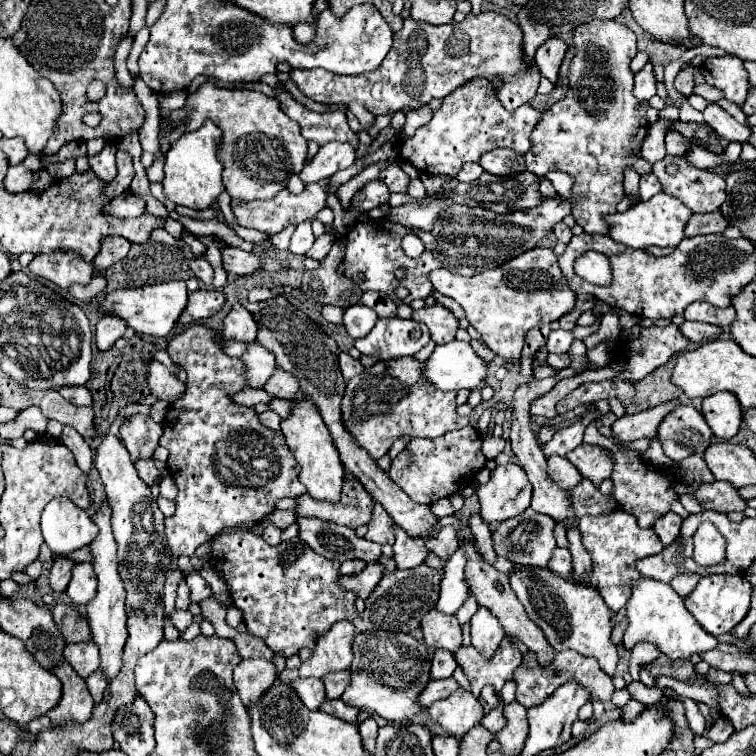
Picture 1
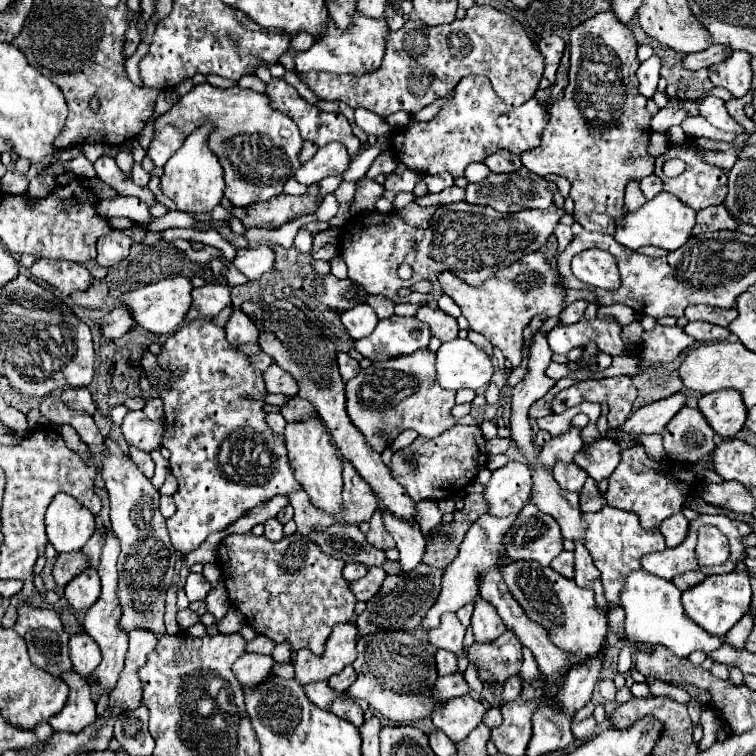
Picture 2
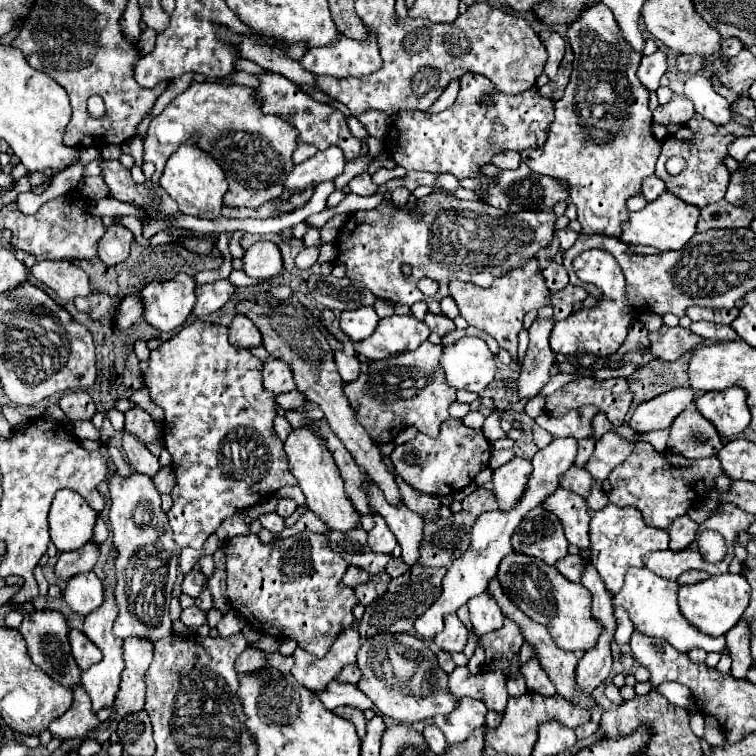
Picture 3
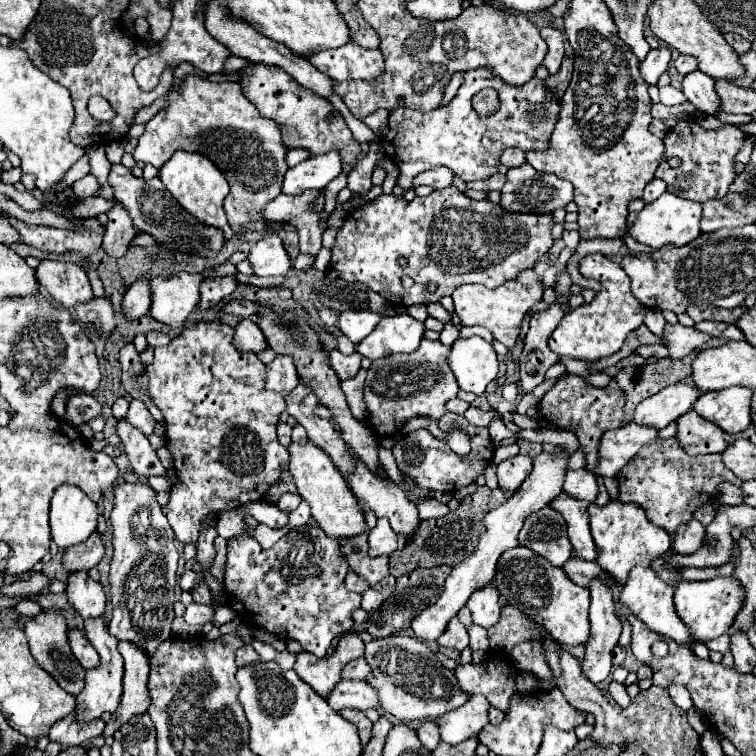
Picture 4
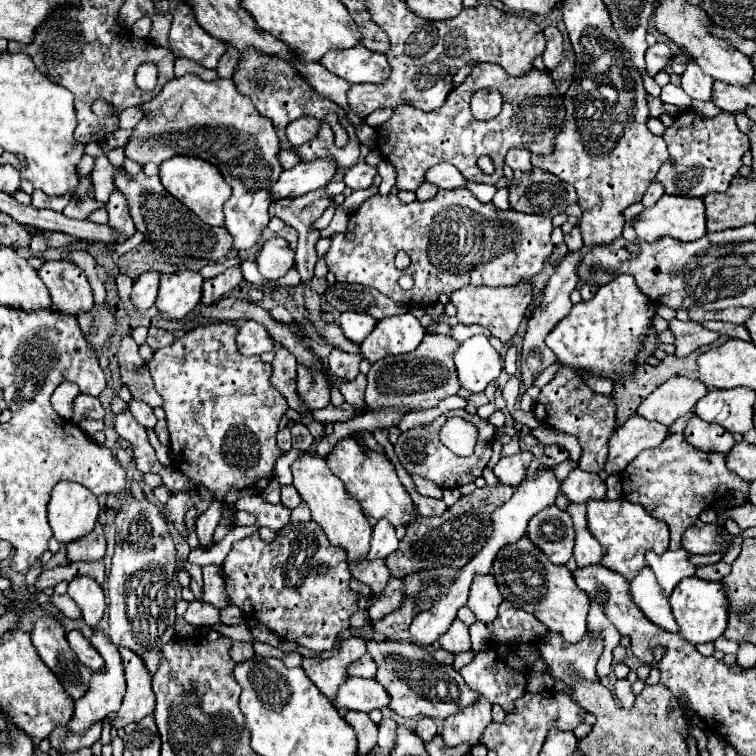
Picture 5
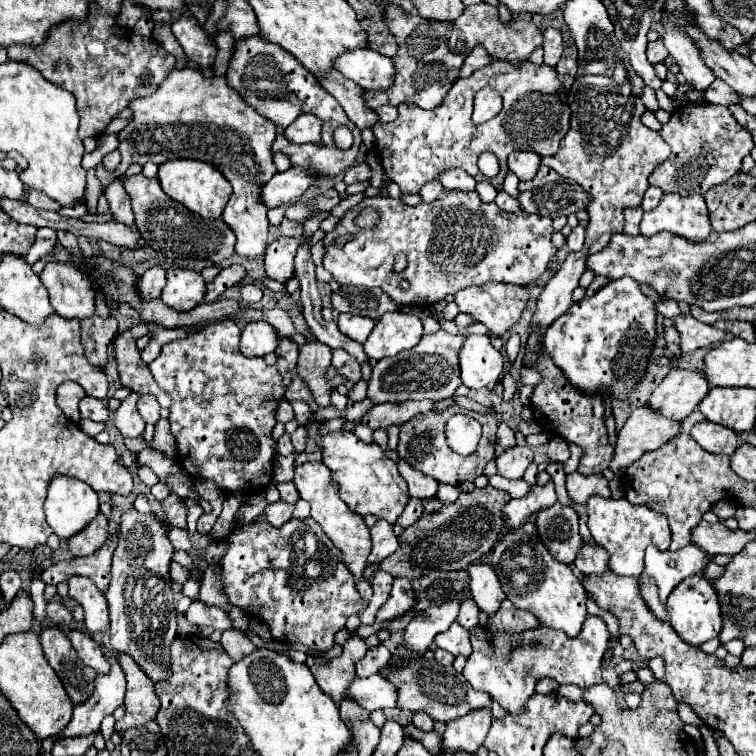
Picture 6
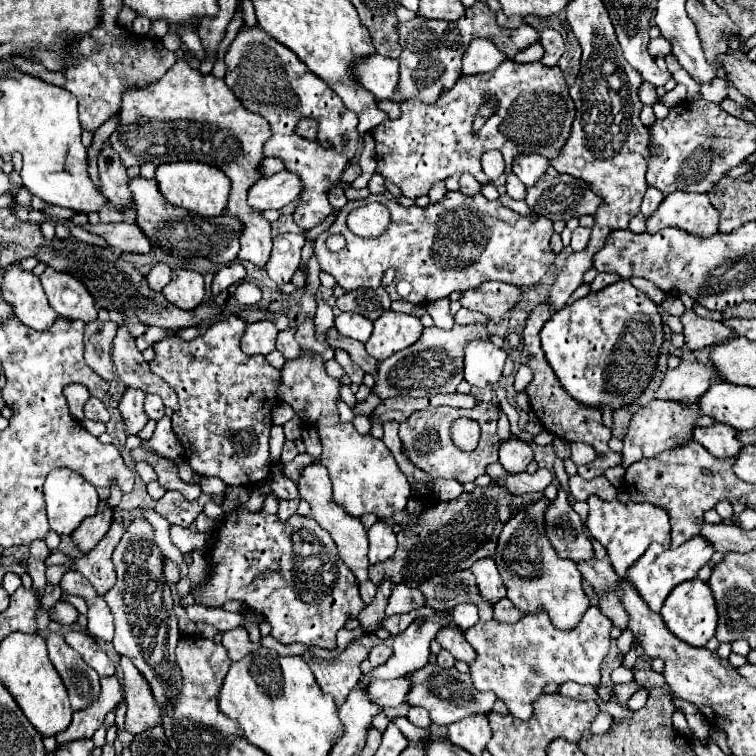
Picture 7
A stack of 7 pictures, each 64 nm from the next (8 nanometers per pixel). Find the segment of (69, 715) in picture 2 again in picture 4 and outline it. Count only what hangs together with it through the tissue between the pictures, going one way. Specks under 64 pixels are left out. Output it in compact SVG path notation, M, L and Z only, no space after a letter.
M72 712L72 716L58 720L50 732L48 738L52 742L60 742L62 746L82 746L82 742L100 736L104 730L104 720L92 720L88 724L76 724L76 716Z

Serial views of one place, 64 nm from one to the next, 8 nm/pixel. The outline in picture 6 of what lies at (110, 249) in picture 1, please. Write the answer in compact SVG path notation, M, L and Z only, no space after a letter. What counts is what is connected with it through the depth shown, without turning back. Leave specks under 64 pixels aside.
M116 178L106 190L104 190L108 204L110 204L110 212L112 212L112 220L122 222L126 226L134 226L134 214L130 208L130 200L128 194L124 192L124 186L120 182L120 178Z

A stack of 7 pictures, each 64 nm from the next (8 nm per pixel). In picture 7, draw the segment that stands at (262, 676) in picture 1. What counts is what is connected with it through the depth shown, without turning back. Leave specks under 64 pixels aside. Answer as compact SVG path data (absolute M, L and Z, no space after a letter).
M232 628L222 634L222 646L226 648L230 660L242 660L246 654L254 652L256 644L250 642L248 632L244 628Z

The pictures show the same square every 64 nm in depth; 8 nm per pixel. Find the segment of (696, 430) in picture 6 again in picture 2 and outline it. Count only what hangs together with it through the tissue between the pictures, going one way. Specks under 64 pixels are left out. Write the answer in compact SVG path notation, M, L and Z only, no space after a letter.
M684 406L664 426L664 450L670 460L692 462L714 450L714 430L698 408Z

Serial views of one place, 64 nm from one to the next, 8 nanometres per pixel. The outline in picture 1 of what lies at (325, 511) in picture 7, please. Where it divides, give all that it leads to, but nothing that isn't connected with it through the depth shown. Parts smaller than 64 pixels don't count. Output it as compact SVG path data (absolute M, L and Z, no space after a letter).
M294 396L292 398L292 412L288 418L282 418L280 422L282 434L286 436L286 444L292 450L294 458L302 466L300 482L308 488L308 494L316 500L328 500L336 502L340 498L342 480L344 480L344 466L338 458L338 450L332 444L330 432L314 404L308 396Z

